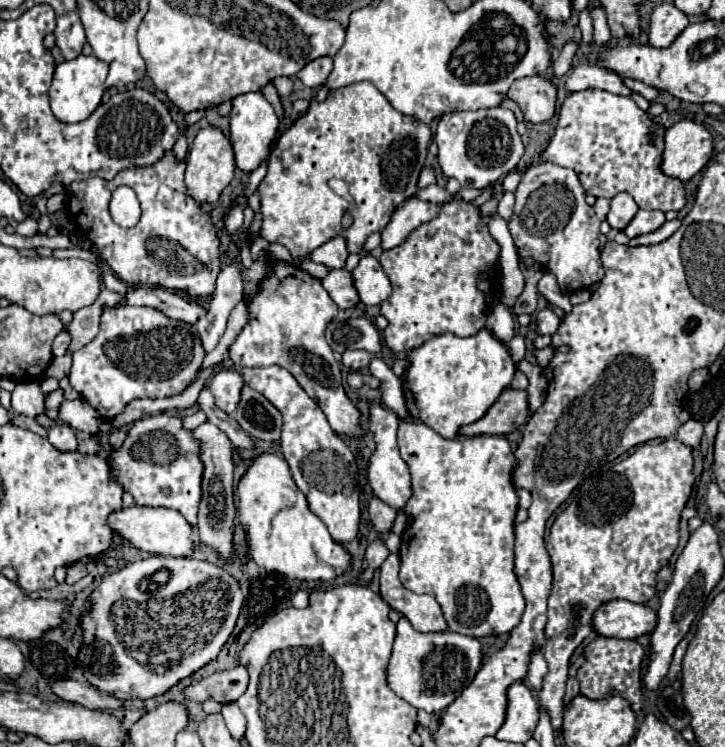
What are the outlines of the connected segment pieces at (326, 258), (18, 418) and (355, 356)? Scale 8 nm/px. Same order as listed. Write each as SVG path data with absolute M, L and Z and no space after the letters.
M336 235L334 239L326 241L322 247L314 249L310 259L316 263L324 263L330 269L342 269L348 257L348 249L346 249L346 239L342 239L340 235Z
M14 415L14 417L12 417L12 423L14 423L16 427L22 427L22 429L28 429L28 431L38 433L40 437L46 437L46 429L40 427L40 425L36 423L36 419L30 419L30 417L24 417L24 415Z
M346 351L342 355L342 365L348 371L362 371L370 365L370 353L368 351Z

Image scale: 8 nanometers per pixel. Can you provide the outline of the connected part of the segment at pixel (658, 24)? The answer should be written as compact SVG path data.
M662 3L652 11L648 39L652 47L670 47L674 39L688 27L688 17L672 3Z

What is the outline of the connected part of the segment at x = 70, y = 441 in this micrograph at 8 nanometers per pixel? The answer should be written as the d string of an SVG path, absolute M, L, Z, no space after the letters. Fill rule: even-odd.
M56 423L56 427L48 429L48 441L58 451L74 451L76 449L76 433L66 423Z

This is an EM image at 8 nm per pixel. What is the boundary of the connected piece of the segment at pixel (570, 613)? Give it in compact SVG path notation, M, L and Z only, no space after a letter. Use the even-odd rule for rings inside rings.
M670 437L662 443L638 445L624 461L614 463L608 471L586 479L572 495L568 507L550 527L546 549L554 567L554 587L548 599L546 643L542 653L548 663L542 691L538 693L540 707L548 709L554 731L562 729L562 697L568 679L568 663L574 649L592 633L592 615L600 605L612 599L628 599L632 603L648 603L656 593L656 573L666 565L678 547L678 521L694 485L692 449Z

